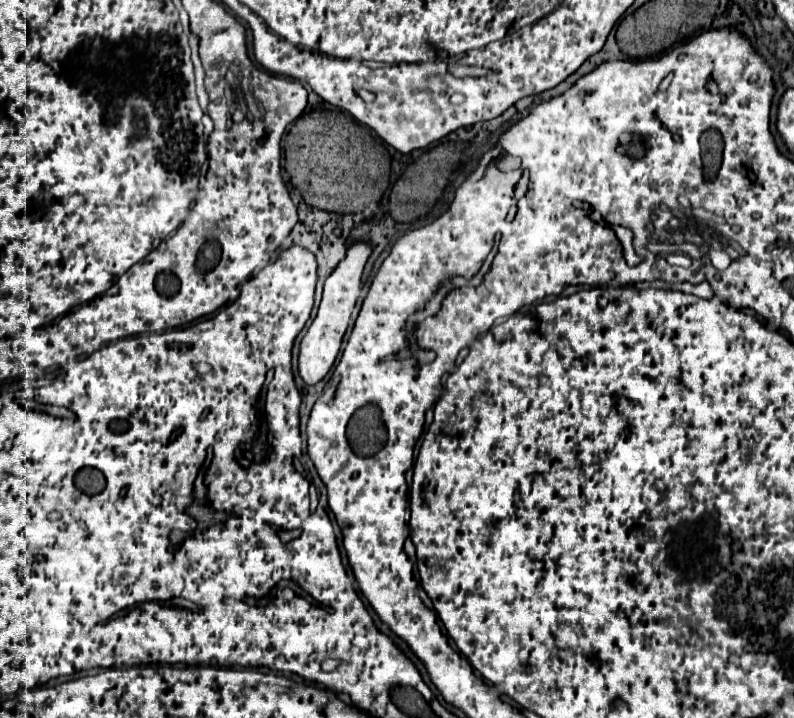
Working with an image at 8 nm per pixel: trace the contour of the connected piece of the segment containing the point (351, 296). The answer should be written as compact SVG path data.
M354 244L352 248L348 248L346 258L336 266L336 270L328 276L328 280L324 284L324 296L322 296L322 304L318 308L318 316L314 318L312 326L308 328L308 334L302 338L302 344L300 344L298 368L300 368L300 376L306 384L316 384L328 374L328 370L332 368L338 352L343 347L344 339L354 327L358 317L358 314L354 314L354 312L359 312L360 308L360 305L356 304L362 302L360 278L362 278L362 270L364 270L364 264L366 264L370 252L372 252L372 248L368 244Z

